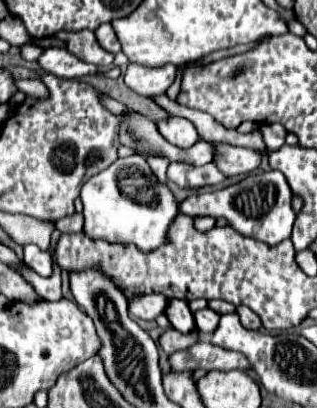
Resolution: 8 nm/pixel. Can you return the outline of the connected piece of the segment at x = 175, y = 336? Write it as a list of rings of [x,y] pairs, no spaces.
[[[170,328],[170,330],[166,330],[166,332],[160,334],[158,344],[160,344],[160,348],[162,348],[166,354],[172,354],[172,352],[176,352],[176,350],[188,348],[190,344],[194,344],[194,342],[198,342],[198,340],[200,340],[198,334],[182,334],[182,332]]]

